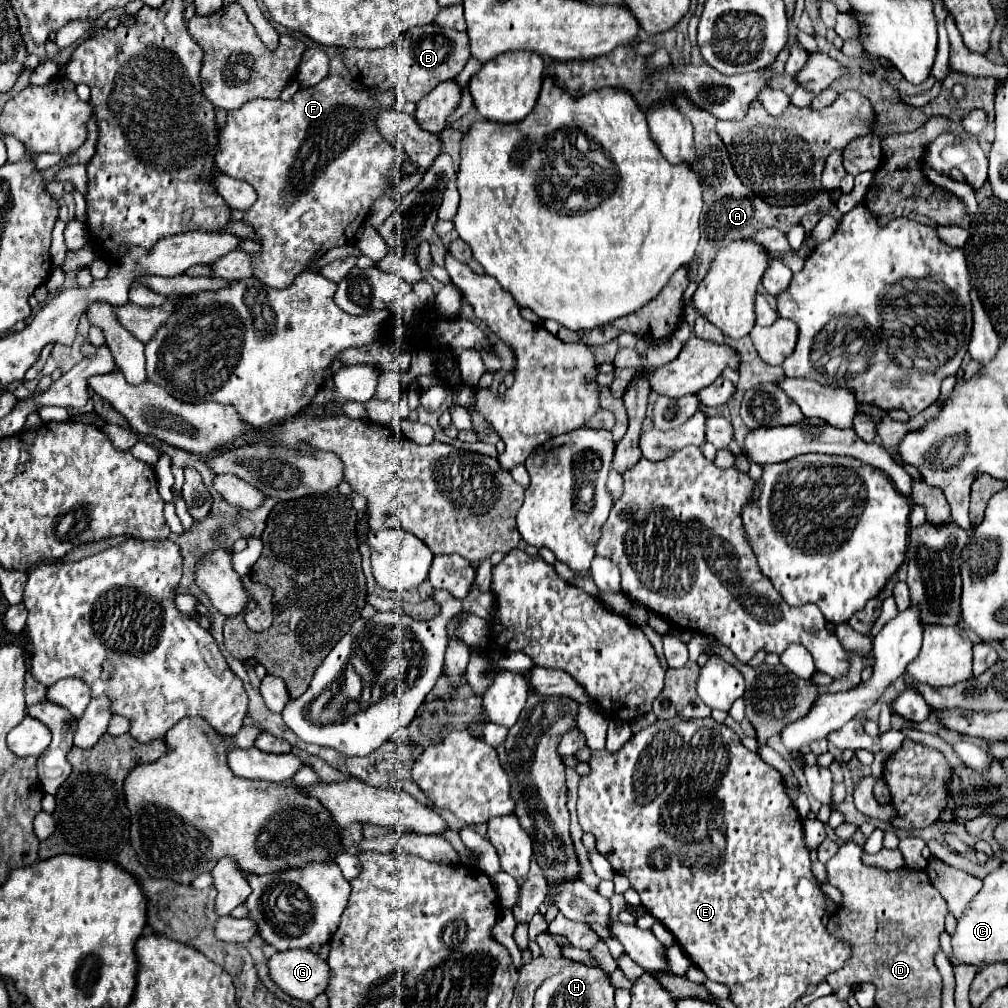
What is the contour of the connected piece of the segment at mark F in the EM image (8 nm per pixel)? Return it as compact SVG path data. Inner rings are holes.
M327 75L317 85L297 91L289 101L253 99L237 111L227 113L227 125L219 131L217 169L255 187L257 203L245 213L245 223L253 225L263 239L263 253L253 255L257 277L277 289L285 289L305 271L309 261L319 259L325 251L355 241L355 231L367 221L375 201L391 187L393 163L407 157L391 141L375 131L375 107L395 109L393 89L371 87L357 91L341 77Z

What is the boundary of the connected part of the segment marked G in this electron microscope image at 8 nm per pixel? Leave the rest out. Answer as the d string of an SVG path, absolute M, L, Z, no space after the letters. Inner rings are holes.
M291 949L275 953L269 963L271 979L287 995L313 1001L317 995L325 993L327 981L331 981L331 969L325 959L319 959L315 951L309 949Z

